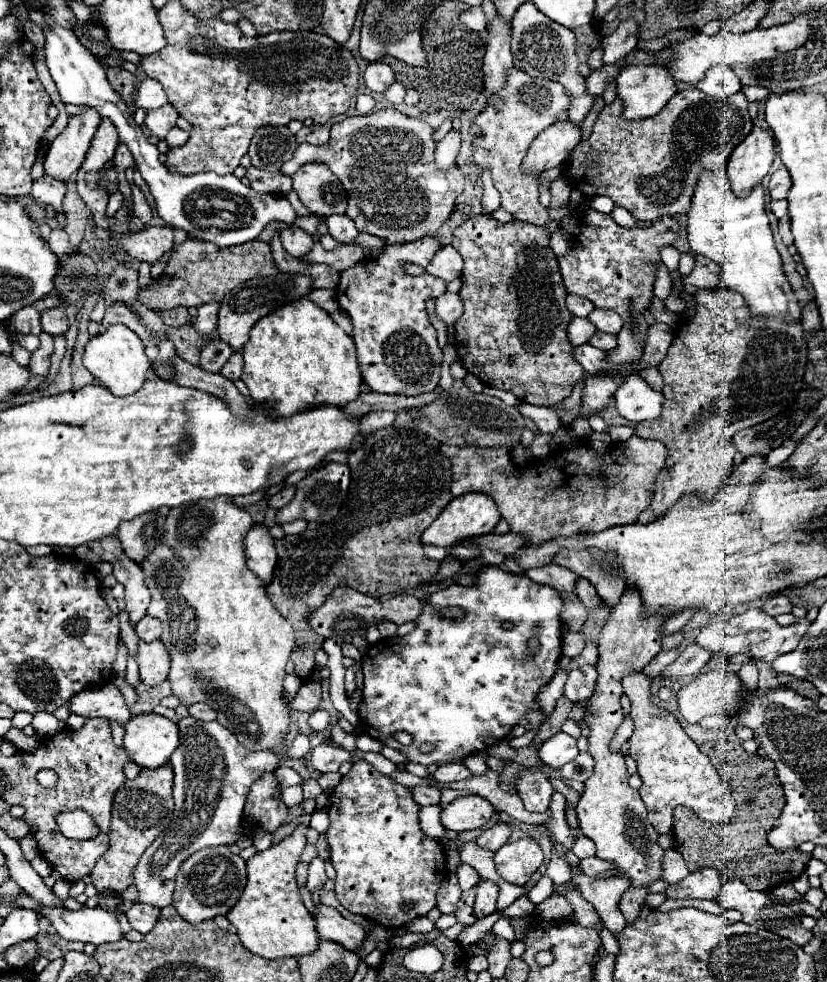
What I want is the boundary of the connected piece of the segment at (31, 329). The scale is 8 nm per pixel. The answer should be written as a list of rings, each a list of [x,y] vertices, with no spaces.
[[[23,307],[17,313],[13,313],[9,317],[9,323],[15,325],[15,329],[23,335],[39,335],[41,329],[41,321],[39,321],[39,313],[35,307]]]

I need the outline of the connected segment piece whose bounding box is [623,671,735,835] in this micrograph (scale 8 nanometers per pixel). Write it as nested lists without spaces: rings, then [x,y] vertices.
[[[641,671],[623,679],[625,695],[631,699],[629,715],[635,721],[635,731],[629,739],[629,753],[635,757],[639,775],[643,779],[639,793],[647,807],[647,819],[661,835],[671,835],[671,815],[679,805],[691,807],[701,819],[711,823],[729,821],[735,809],[729,787],[721,781],[707,755],[703,755],[695,741],[681,729],[677,719],[651,703],[649,685],[651,681]]]

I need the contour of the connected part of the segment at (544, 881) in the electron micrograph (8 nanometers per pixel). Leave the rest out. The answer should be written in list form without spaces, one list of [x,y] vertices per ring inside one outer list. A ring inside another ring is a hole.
[[[544,875],[541,877],[538,883],[529,891],[529,893],[527,893],[527,897],[531,899],[531,895],[533,895],[533,899],[531,899],[531,902],[535,905],[542,903],[552,894],[553,882],[547,875]]]

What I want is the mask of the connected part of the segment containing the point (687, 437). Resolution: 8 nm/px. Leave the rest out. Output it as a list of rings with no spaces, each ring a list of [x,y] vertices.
[[[731,289],[699,291],[695,299],[695,317],[679,325],[673,345],[659,365],[659,373],[665,381],[663,411],[657,419],[635,425],[635,435],[643,439],[657,439],[667,447],[665,467],[655,479],[649,507],[639,515],[641,523],[665,515],[683,493],[697,493],[701,499],[709,499],[711,495],[715,495],[717,487],[725,481],[729,471],[733,471],[733,457],[737,453],[733,435],[741,429],[763,423],[787,409],[803,387],[807,343],[803,337],[801,321],[793,323],[787,319],[755,317],[751,315],[743,295]]]

